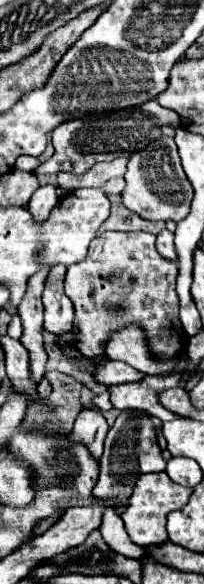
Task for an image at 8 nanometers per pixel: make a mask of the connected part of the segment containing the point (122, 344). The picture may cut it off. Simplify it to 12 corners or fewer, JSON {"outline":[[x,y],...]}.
{"outline":[[129,323],[111,335],[105,355],[145,375],[171,375],[171,361],[151,355],[141,325]]}

